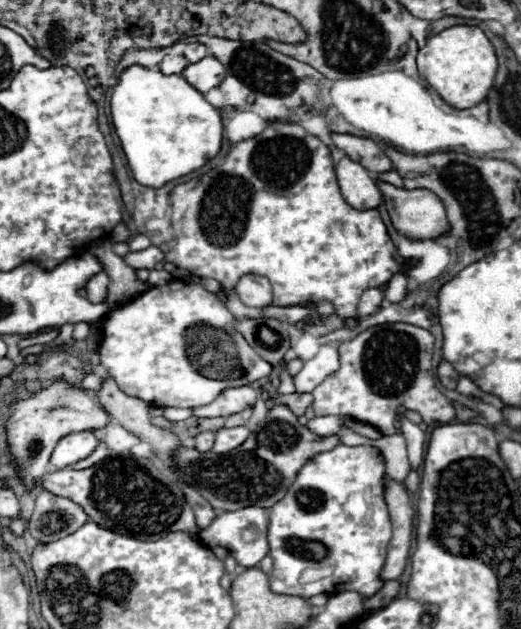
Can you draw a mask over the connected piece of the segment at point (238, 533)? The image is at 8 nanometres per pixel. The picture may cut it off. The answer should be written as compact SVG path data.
M243 507L237 511L223 511L221 515L217 515L207 529L199 531L199 537L207 547L225 547L241 567L255 567L265 555L269 555L267 525L269 517L263 507Z

